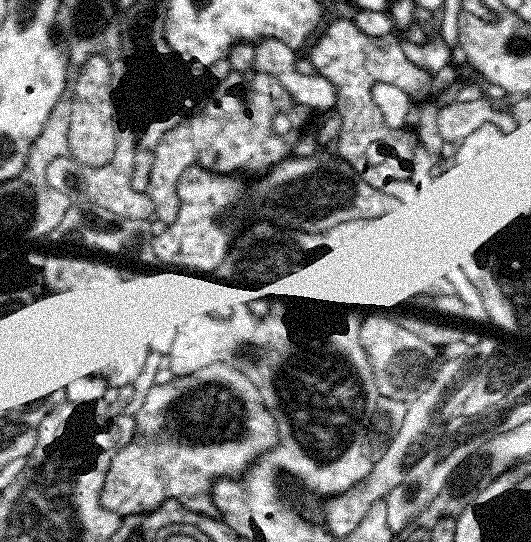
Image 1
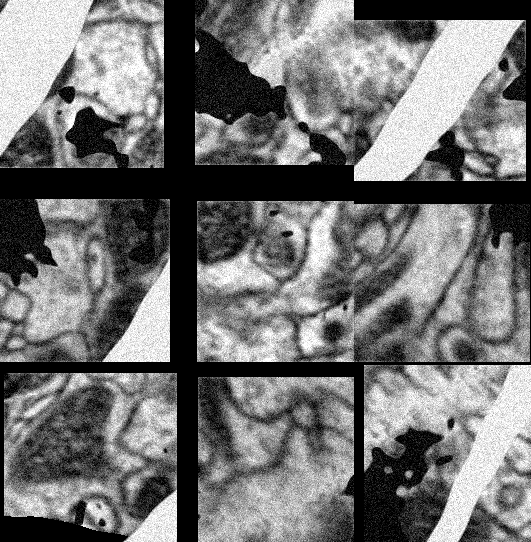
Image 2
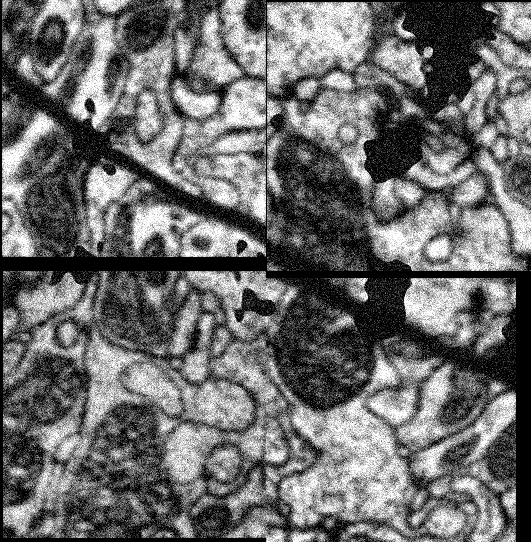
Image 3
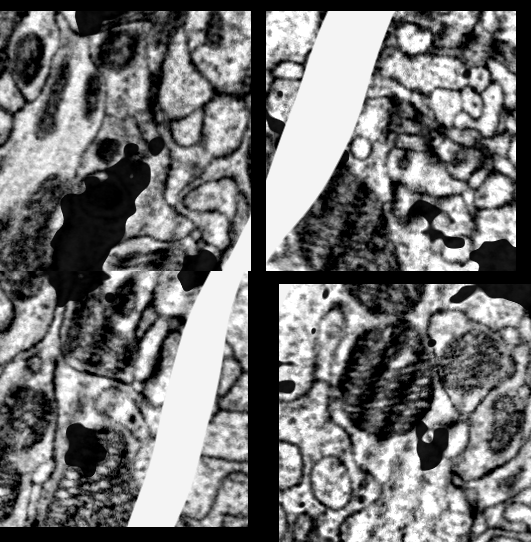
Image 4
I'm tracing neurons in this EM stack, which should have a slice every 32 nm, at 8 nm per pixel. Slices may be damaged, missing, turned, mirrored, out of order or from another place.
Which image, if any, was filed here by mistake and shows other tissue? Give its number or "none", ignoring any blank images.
none

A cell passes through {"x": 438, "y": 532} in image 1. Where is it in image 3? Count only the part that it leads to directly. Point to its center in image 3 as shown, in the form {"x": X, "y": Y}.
{"x": 491, "y": 520}

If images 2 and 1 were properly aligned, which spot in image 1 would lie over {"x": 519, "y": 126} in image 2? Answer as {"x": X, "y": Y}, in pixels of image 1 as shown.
{"x": 293, "y": 518}

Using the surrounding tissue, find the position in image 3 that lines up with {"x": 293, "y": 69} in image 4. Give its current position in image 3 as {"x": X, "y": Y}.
{"x": 343, "y": 81}

